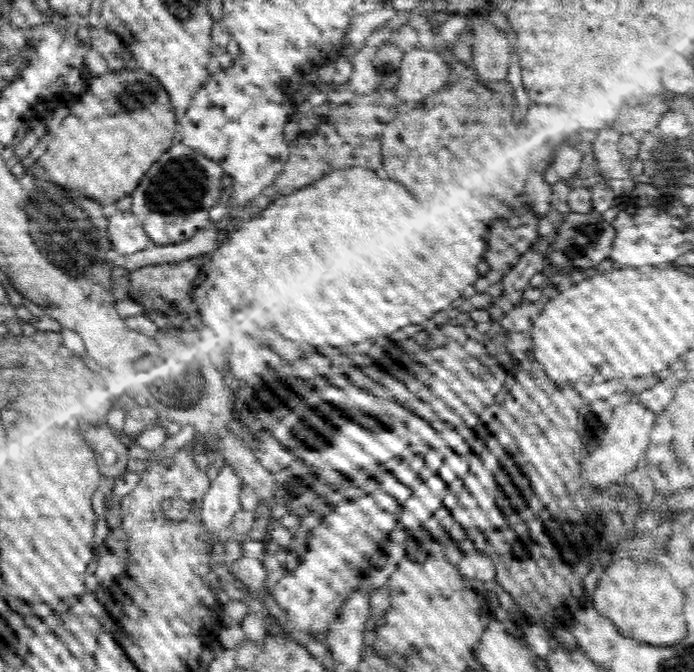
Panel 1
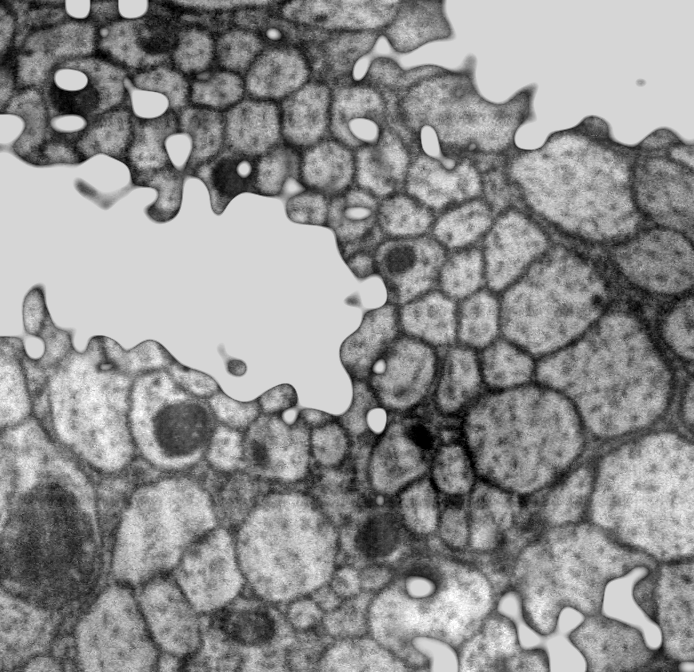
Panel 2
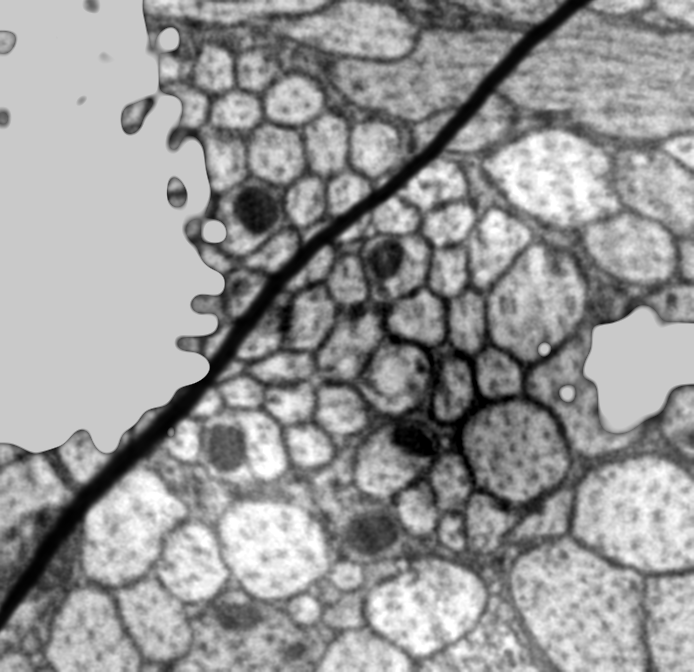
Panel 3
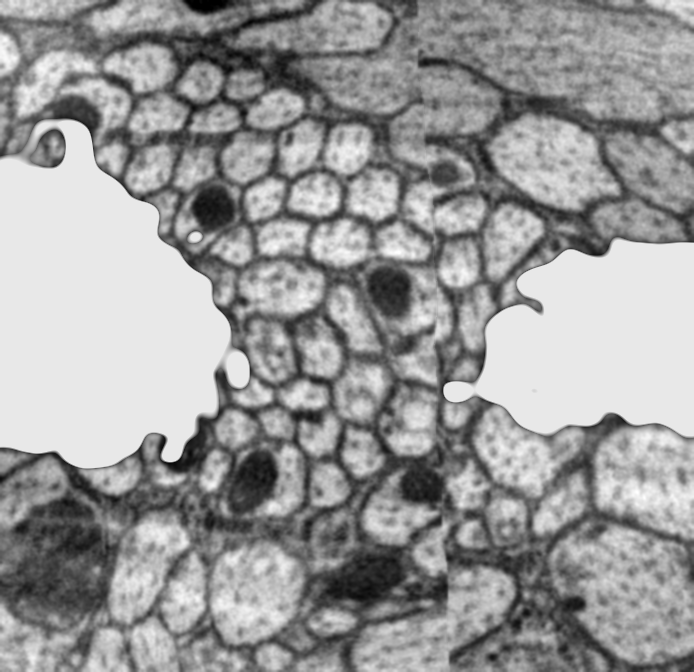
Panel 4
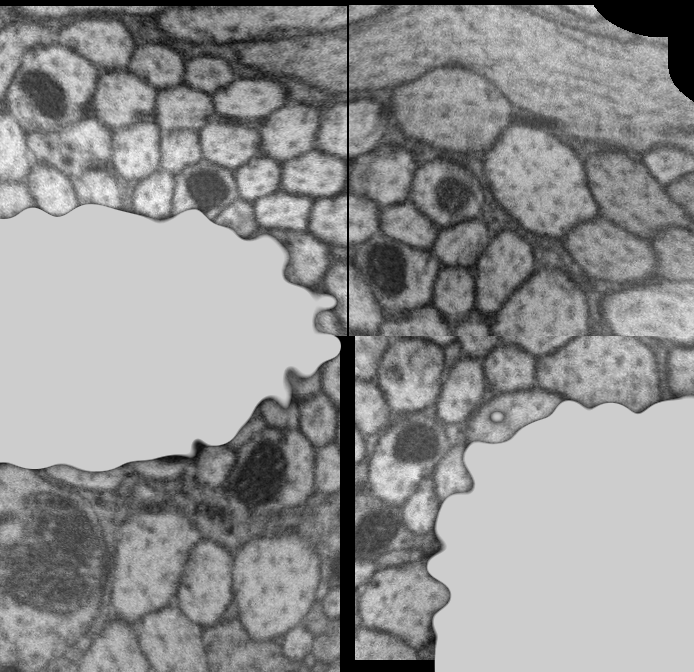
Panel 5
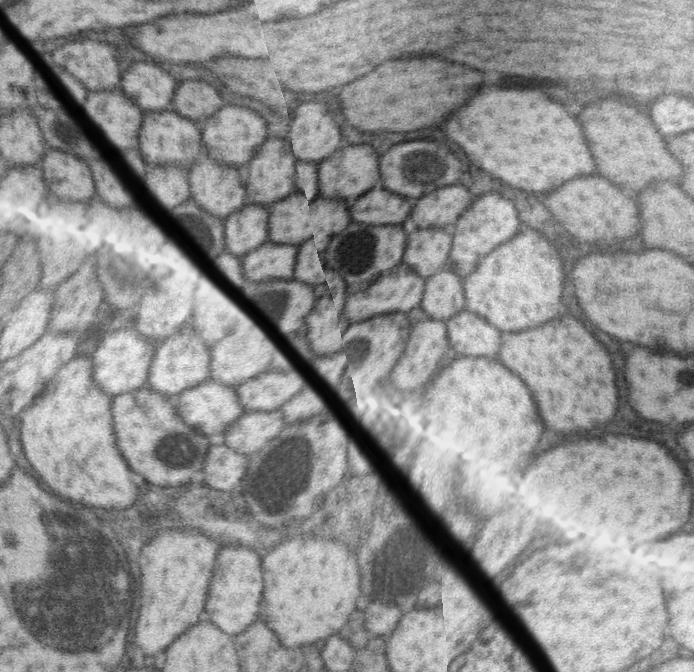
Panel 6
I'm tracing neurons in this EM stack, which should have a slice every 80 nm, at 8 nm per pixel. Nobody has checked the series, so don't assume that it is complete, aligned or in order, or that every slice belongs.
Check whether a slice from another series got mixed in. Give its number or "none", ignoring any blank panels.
1

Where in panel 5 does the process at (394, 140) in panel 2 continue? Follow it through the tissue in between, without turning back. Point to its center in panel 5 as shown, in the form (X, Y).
(384, 175)

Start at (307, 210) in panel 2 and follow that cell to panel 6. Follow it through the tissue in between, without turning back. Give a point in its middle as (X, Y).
(272, 262)

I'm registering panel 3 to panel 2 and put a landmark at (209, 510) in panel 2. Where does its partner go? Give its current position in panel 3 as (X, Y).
(180, 498)

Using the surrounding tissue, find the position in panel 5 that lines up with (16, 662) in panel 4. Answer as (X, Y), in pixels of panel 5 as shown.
(18, 642)

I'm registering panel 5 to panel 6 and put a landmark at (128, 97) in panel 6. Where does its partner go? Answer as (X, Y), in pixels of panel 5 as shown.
(135, 79)

